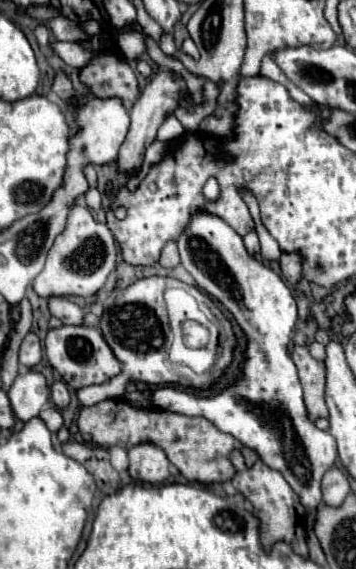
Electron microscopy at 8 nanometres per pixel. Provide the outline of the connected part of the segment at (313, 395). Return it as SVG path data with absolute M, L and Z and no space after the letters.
M295 346L291 358L299 370L299 380L305 392L305 406L311 420L327 418L329 412L325 406L325 364L315 360L305 346Z

